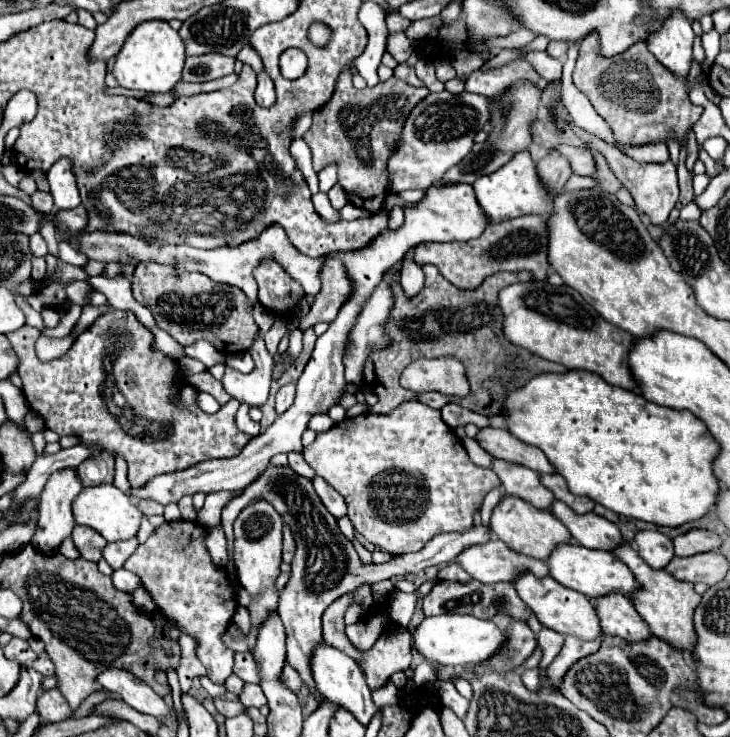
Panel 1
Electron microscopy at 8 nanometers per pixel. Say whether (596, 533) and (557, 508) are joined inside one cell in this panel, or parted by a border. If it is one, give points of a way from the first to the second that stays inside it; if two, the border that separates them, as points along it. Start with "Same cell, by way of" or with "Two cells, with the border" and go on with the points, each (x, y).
Same cell, by way of (574, 526)

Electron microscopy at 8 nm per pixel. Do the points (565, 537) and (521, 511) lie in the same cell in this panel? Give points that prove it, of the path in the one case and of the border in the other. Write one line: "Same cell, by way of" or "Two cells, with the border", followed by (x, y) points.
Same cell, by way of (545, 533)

